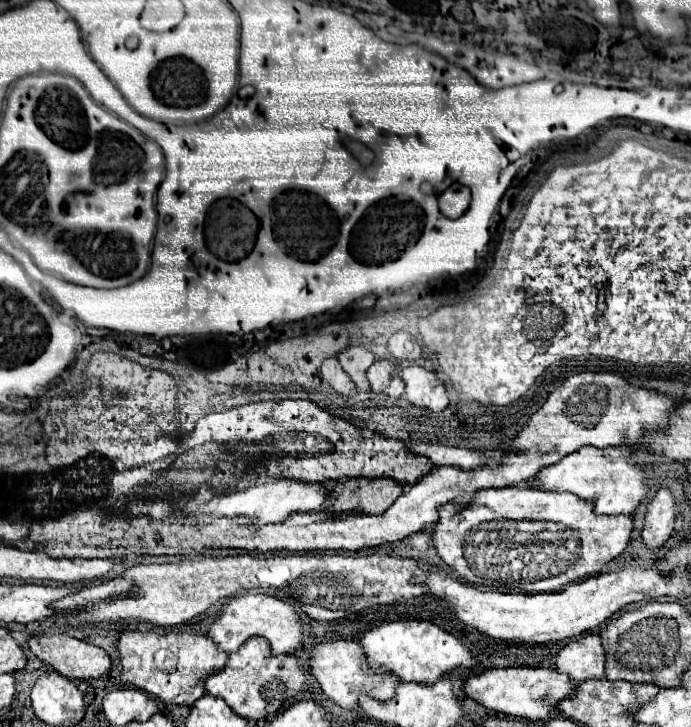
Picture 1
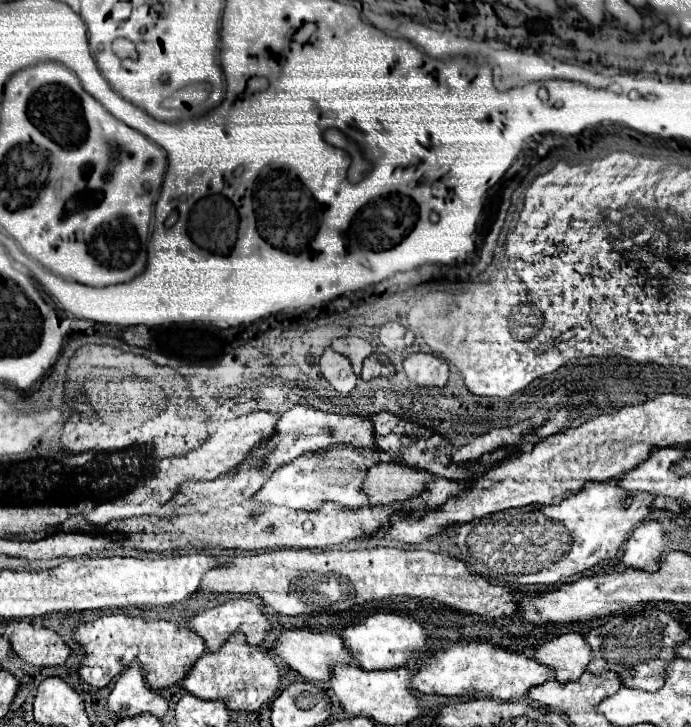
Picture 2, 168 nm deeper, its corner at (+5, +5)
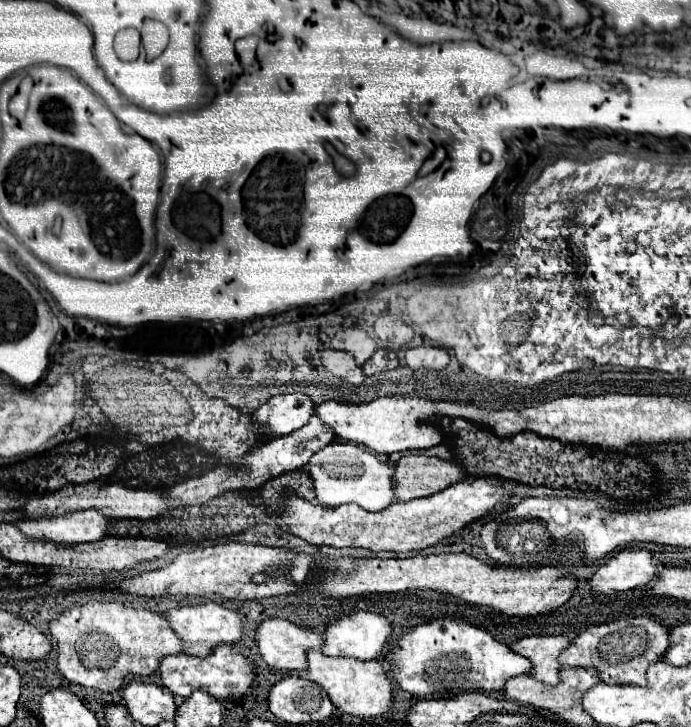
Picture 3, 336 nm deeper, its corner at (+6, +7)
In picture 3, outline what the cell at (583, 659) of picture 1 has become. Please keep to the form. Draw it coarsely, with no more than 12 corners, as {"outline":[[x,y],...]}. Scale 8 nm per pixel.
{"outline":[[527,636],[509,648],[531,660],[531,676],[545,686],[559,682],[557,656],[563,636]]}

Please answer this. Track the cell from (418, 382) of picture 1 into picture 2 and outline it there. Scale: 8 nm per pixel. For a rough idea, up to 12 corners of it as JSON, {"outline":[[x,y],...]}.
{"outline":[[410,354],[404,372],[424,388],[444,388],[448,366],[432,354]]}

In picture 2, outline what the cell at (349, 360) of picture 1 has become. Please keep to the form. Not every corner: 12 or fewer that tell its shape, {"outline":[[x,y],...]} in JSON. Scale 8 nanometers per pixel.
{"outline":[[356,336],[338,338],[332,350],[346,356],[360,378],[362,362],[374,348]]}

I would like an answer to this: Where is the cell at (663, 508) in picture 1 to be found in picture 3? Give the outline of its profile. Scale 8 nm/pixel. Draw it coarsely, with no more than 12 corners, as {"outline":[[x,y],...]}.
{"outline":[[625,548],[589,580],[593,596],[643,588],[655,576],[653,554]]}

